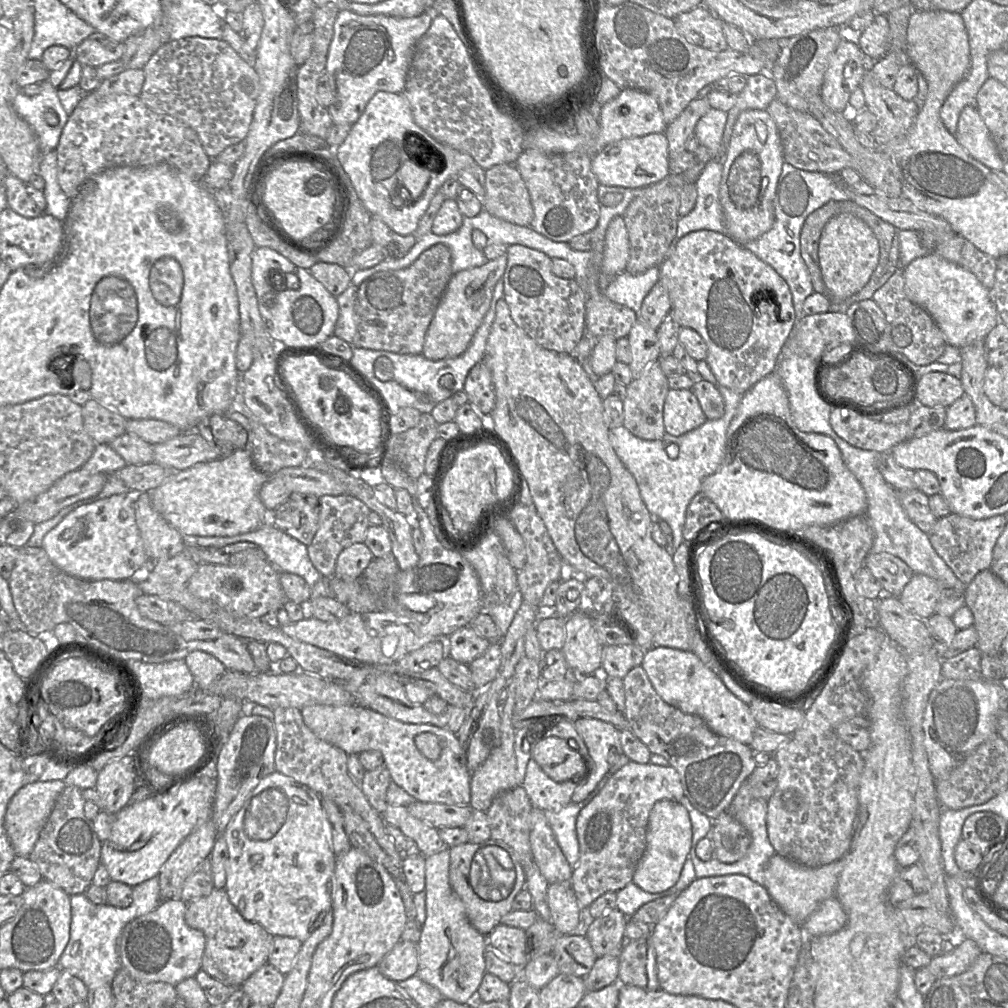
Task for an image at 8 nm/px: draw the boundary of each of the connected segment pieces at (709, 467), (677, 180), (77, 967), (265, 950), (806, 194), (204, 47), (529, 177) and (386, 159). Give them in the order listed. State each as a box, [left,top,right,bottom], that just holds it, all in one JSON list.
[[609,385,737,556],[623,145,712,273],[58,876,162,989],[185,888,274,988],[743,161,877,320],[139,36,260,159],[515,150,600,242],[336,91,477,236]]

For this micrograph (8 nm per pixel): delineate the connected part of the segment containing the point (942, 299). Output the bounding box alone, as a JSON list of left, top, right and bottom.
[904,254,1000,349]

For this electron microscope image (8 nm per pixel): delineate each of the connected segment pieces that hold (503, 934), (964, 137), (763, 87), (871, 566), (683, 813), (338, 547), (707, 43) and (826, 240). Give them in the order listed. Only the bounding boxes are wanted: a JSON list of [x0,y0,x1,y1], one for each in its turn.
[[486,924,529,968],[955,106,1003,169],[722,72,776,159],[864,552,915,597],[633,801,692,893],[307,495,370,577],[673,5,729,51],[819,213,879,298]]

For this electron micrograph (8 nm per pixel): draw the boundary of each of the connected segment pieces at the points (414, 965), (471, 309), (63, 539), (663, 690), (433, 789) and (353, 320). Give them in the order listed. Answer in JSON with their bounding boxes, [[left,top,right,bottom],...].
[[376,939,418,981],[422,253,507,361],[42,490,152,580],[641,647,759,745],[301,705,472,805],[334,285,358,344]]

